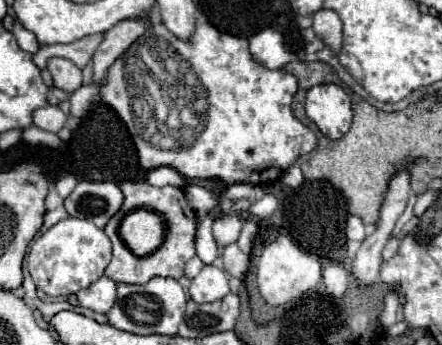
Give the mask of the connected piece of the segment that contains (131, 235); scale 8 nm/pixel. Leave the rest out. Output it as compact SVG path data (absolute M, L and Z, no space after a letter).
M137 209L123 219L119 235L135 255L143 257L163 243L165 225L163 219L155 215L155 211Z

